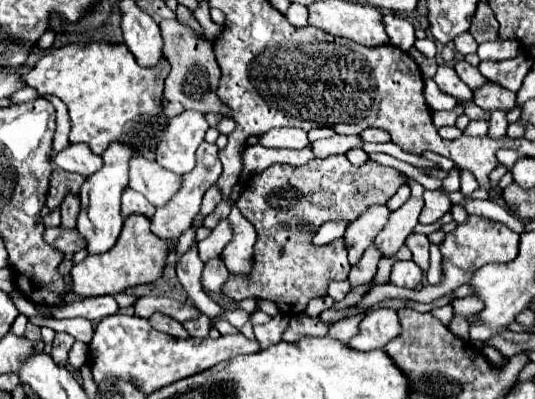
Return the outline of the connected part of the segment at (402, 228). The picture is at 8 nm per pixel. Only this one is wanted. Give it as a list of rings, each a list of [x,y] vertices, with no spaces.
[[[409,179],[407,183],[411,189],[410,197],[398,210],[394,210],[386,228],[374,240],[382,258],[390,258],[390,256],[398,254],[400,246],[404,246],[406,236],[418,224],[418,216],[424,206],[423,193],[425,189],[413,179]]]

